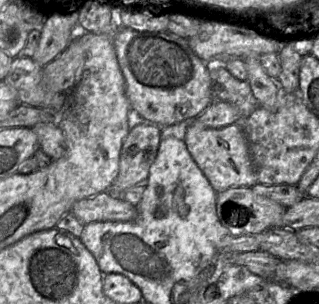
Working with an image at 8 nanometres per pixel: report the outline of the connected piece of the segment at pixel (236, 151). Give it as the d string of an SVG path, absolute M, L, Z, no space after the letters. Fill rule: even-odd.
M194 119L186 124L183 140L192 158L217 193L231 187L252 187L258 183L242 122L222 128L209 128Z

